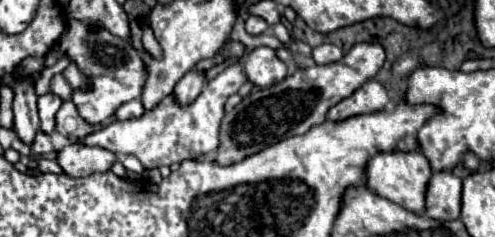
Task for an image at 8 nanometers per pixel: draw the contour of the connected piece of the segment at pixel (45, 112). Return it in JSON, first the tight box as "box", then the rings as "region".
{"box":[38,93,62,133],"region":[[[46,93],[38,97],[38,113],[40,113],[40,127],[44,133],[52,133],[54,131],[54,115],[60,109],[62,99],[56,93]]]}

